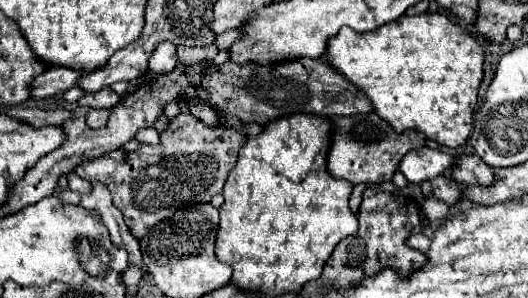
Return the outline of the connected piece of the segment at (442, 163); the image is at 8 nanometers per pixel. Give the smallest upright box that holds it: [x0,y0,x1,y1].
[399,146,455,184]

